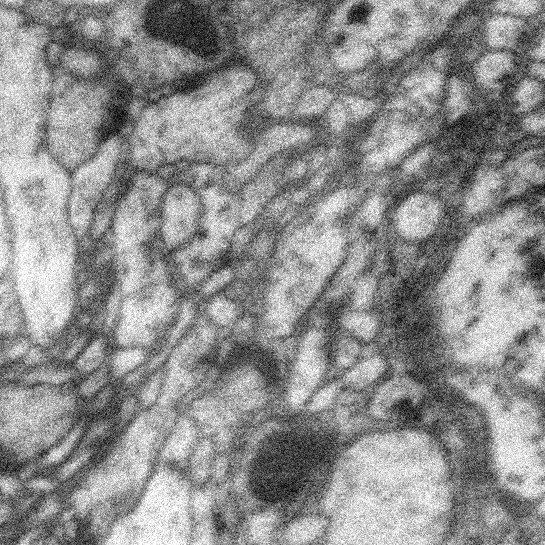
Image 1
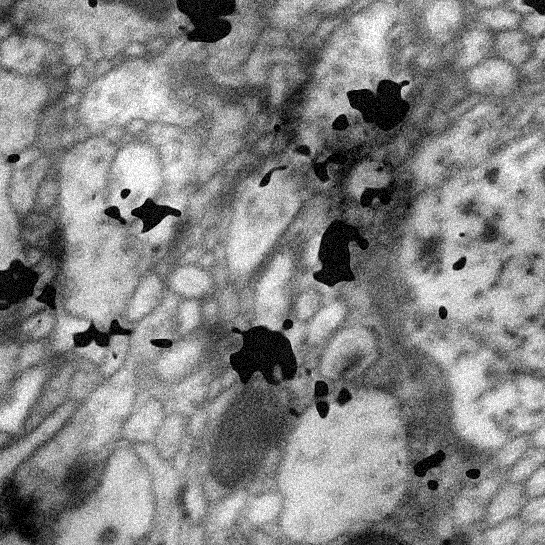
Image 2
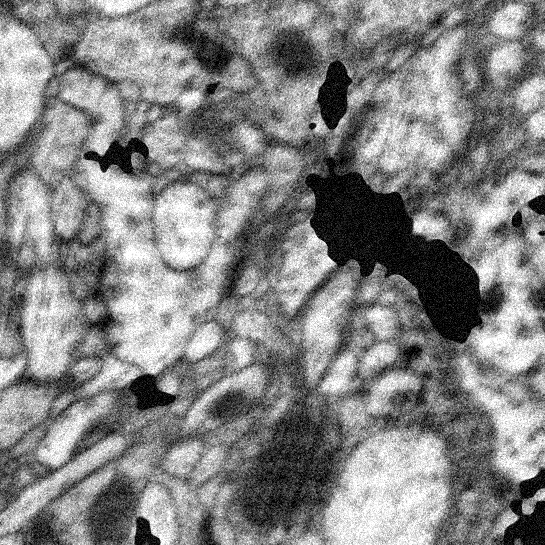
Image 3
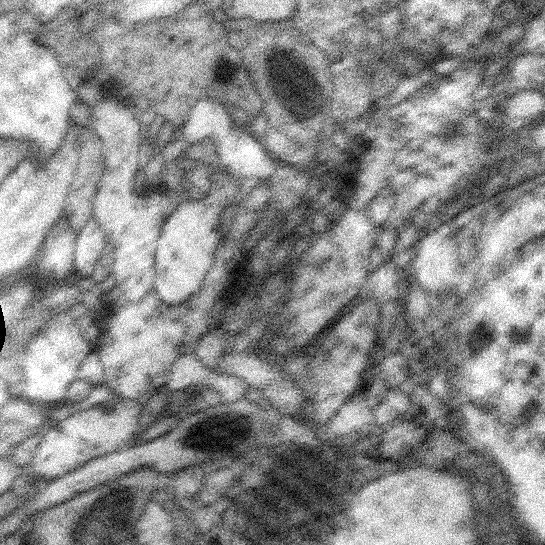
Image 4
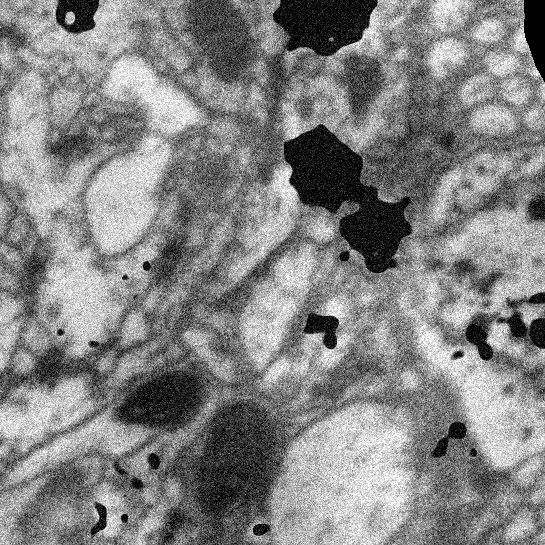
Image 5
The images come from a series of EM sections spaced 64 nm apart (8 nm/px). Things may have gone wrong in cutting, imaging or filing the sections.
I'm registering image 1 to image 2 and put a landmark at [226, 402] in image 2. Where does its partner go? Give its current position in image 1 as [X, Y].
[268, 427]

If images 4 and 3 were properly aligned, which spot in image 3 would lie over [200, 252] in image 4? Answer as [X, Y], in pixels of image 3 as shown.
[204, 225]

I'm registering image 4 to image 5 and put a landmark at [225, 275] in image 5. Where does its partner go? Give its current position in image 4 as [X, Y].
[293, 324]

